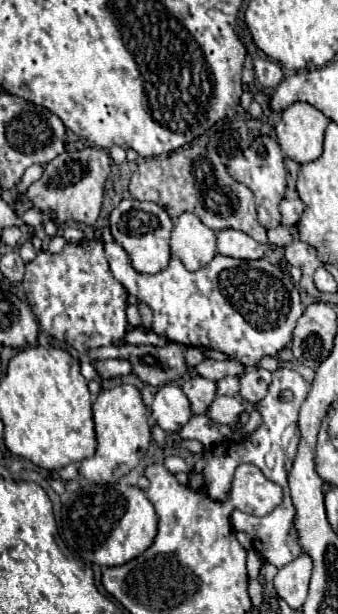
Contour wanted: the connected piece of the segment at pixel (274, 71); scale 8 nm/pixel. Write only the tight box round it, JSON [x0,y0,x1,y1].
[253,59,283,87]

